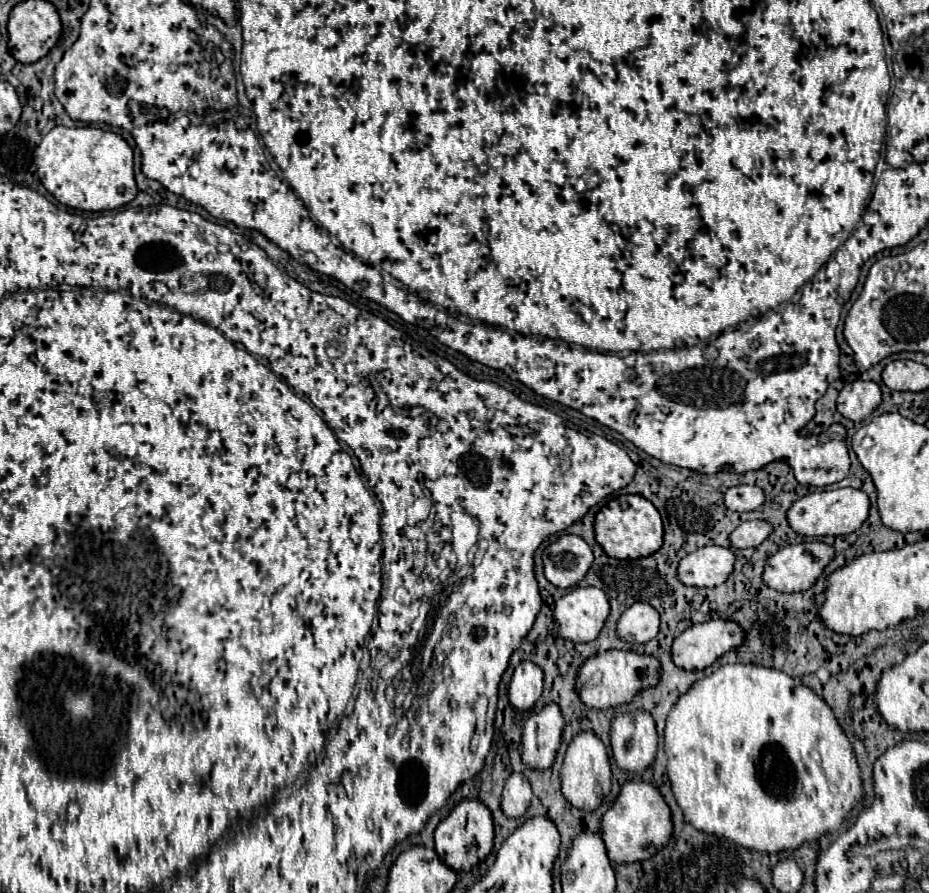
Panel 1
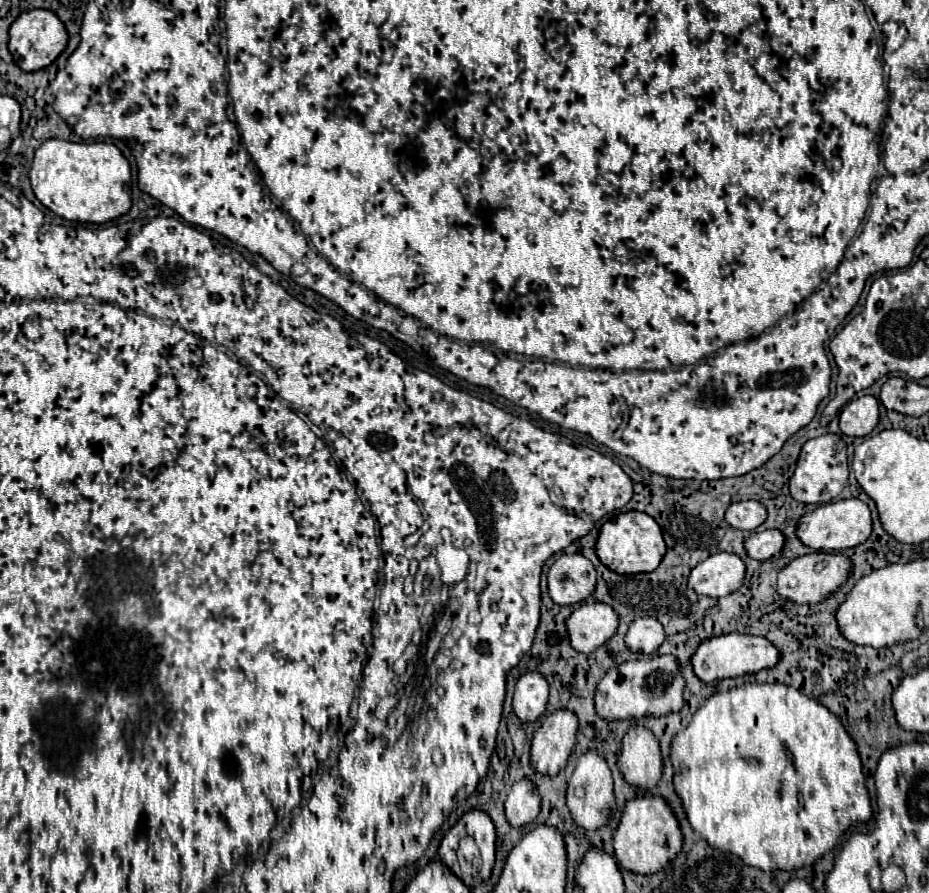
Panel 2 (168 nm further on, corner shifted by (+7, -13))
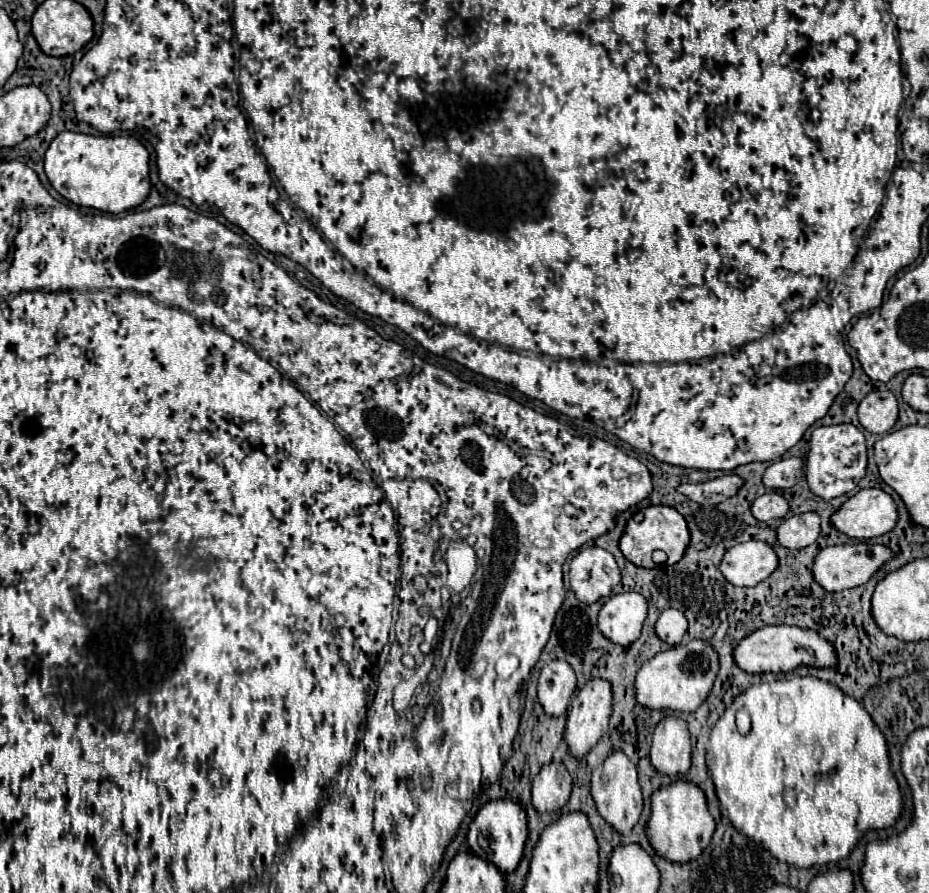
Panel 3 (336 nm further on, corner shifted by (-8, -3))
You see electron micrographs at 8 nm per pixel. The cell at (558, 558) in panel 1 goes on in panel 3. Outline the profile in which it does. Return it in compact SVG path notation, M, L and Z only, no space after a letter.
M589 547L577 553L571 561L569 577L571 589L585 605L609 597L621 581L615 557L601 547Z

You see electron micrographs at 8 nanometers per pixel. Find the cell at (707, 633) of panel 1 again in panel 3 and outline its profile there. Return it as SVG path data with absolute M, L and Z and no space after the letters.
M767 625L745 637L735 649L735 663L747 673L789 673L795 667L835 667L835 647L827 643L817 631L789 627L789 625Z

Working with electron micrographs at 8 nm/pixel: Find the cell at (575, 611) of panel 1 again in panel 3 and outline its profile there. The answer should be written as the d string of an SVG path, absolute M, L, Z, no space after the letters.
M639 593L613 595L599 611L599 629L609 641L629 647L639 639L647 611L647 599Z

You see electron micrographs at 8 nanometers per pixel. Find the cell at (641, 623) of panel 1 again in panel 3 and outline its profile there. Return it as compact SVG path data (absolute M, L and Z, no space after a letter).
M665 609L657 619L655 631L659 639L667 641L669 645L677 645L687 633L687 617L679 609Z

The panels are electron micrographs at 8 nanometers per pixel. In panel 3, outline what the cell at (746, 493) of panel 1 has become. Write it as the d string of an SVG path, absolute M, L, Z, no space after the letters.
M771 491L771 493L765 493L765 495L757 497L751 505L751 511L753 511L755 519L771 521L771 519L783 519L789 511L789 505L787 505L783 495Z

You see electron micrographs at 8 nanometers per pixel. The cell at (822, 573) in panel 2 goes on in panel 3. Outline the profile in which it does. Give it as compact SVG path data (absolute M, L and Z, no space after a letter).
M859 543L859 545L833 545L823 551L819 551L815 565L813 565L813 577L817 583L825 587L825 591L835 593L851 587L865 585L889 559L893 559L895 553L885 545L875 543Z

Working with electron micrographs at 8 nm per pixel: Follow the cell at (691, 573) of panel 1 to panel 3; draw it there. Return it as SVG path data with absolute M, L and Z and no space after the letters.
M747 541L727 549L721 561L725 579L739 587L755 587L765 581L779 565L777 553L769 543Z

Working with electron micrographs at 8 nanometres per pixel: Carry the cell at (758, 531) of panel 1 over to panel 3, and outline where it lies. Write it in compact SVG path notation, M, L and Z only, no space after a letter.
M813 511L793 515L785 519L777 529L779 543L787 549L801 549L811 545L817 541L819 533L821 533L821 517L819 513Z

